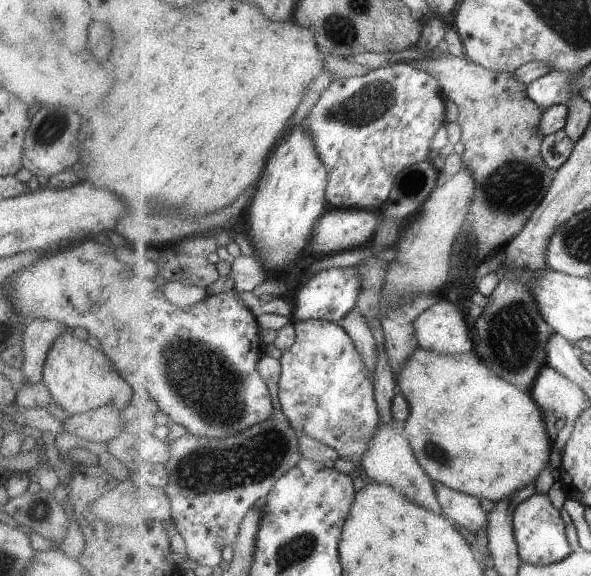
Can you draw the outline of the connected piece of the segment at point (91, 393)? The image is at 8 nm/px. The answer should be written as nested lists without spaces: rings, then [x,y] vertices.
[[[71,330],[62,332],[52,342],[43,365],[41,382],[48,390],[51,401],[68,415],[86,413],[105,405],[128,414],[140,406],[136,394],[117,374],[110,359],[86,341],[72,337]]]

